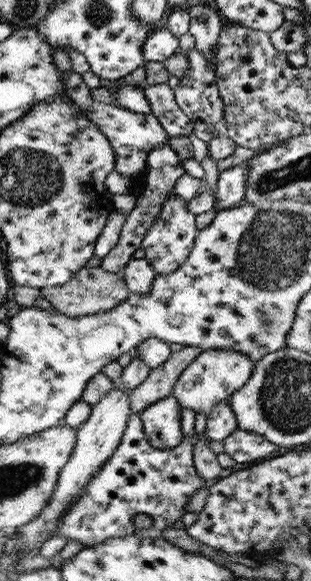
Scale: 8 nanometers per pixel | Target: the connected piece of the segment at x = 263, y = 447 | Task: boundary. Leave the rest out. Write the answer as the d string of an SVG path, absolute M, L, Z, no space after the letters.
M236 428L223 442L224 452L241 464L253 464L269 459L277 450L277 445L267 438L248 430Z

